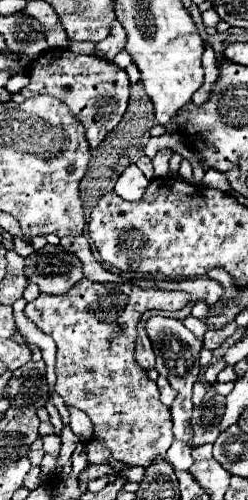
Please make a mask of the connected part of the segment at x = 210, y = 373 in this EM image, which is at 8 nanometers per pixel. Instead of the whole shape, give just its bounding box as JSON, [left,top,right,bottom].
[203,359,227,383]

